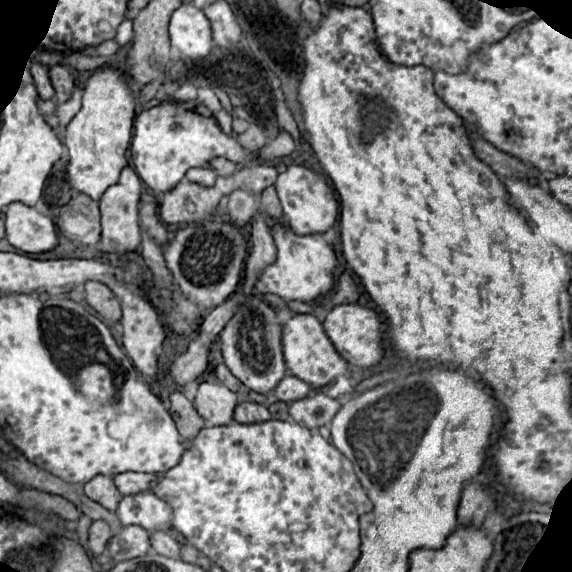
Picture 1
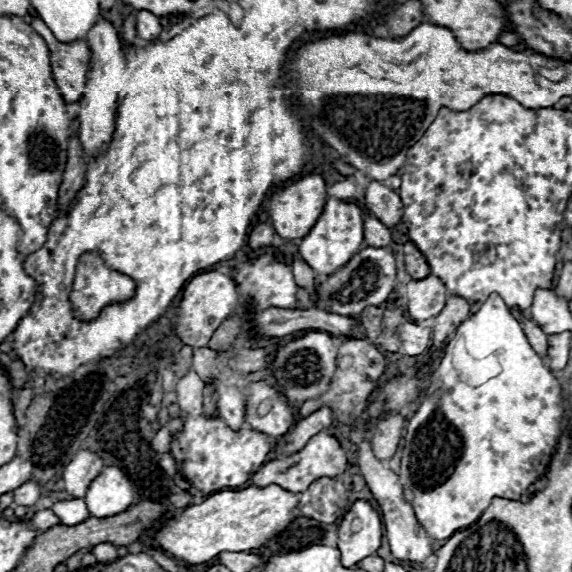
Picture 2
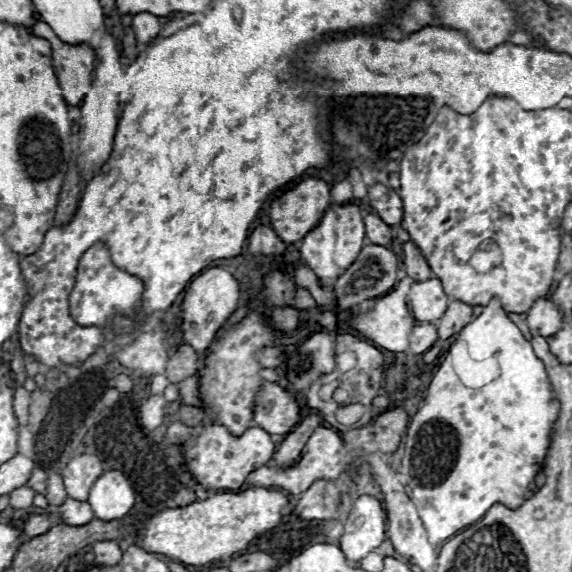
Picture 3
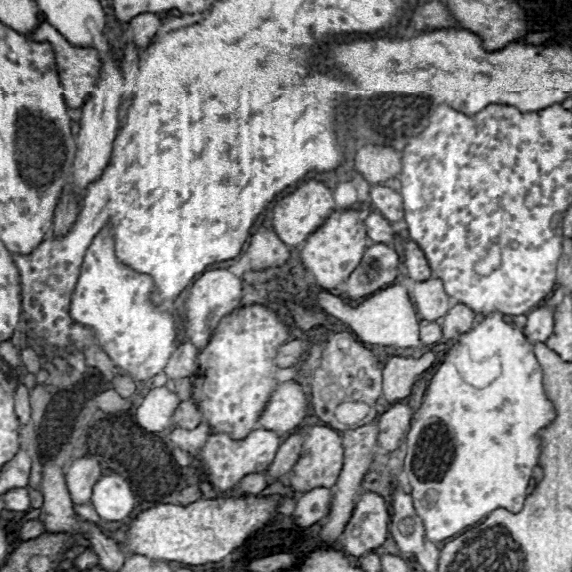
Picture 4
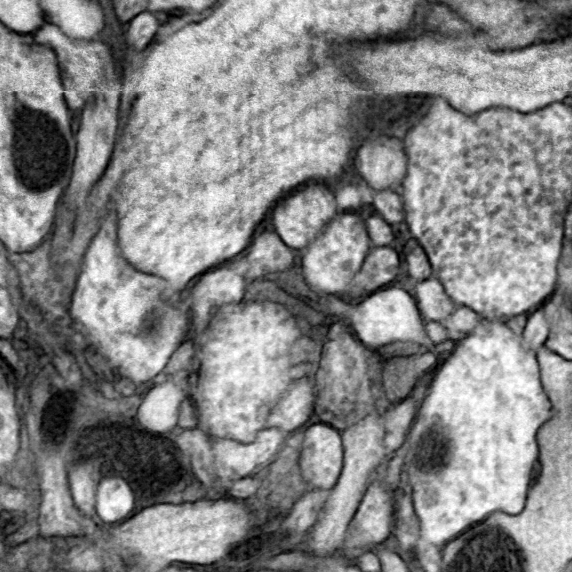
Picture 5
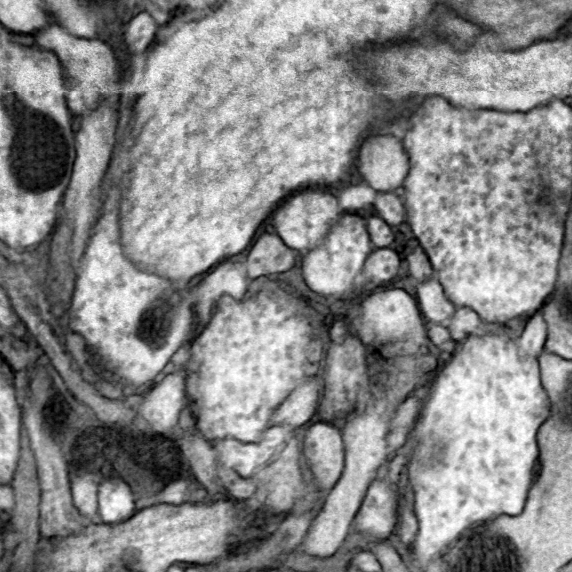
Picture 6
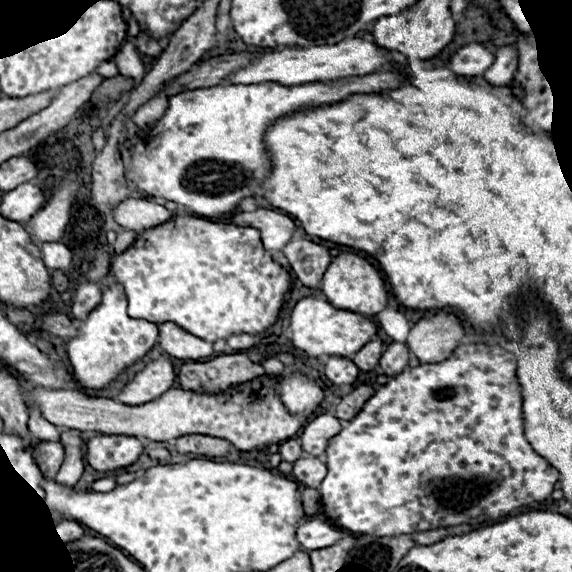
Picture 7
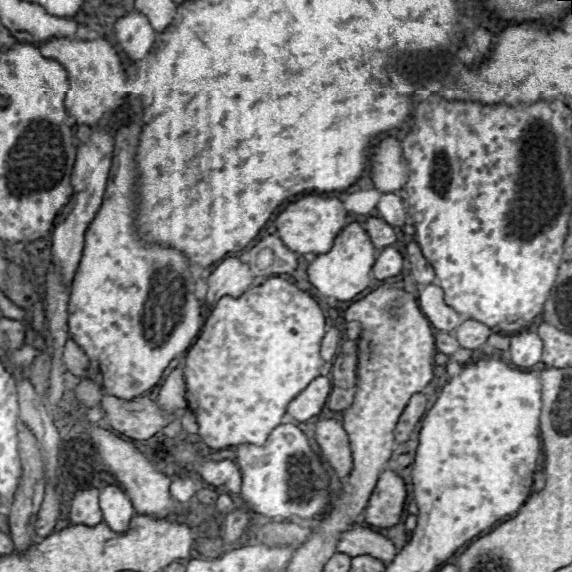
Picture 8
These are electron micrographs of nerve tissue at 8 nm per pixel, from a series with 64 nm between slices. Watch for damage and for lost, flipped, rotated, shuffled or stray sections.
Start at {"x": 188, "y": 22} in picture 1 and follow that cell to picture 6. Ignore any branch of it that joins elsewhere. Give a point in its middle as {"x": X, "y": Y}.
{"x": 118, "y": 501}

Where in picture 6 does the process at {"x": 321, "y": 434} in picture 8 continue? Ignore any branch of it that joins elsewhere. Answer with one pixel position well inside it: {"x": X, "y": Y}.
{"x": 324, "y": 449}

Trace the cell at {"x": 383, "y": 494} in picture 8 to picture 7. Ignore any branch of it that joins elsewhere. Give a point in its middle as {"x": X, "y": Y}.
{"x": 104, "y": 454}

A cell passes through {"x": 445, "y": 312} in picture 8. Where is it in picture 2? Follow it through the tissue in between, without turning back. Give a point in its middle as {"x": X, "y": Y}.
{"x": 425, "y": 298}

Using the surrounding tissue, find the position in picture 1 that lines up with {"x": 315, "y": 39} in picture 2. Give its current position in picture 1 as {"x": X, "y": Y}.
{"x": 490, "y": 428}

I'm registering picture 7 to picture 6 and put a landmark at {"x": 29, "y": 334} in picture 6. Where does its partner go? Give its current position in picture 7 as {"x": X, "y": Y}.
{"x": 152, "y": 61}

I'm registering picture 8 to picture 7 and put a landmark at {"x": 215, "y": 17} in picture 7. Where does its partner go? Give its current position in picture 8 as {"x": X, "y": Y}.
{"x": 9, "y": 260}

